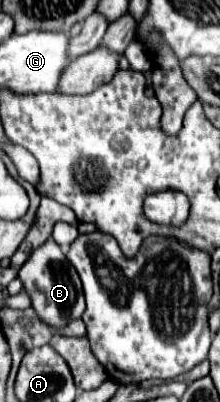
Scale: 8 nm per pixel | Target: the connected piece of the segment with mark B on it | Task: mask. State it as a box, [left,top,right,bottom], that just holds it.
[18,241,84,329]

